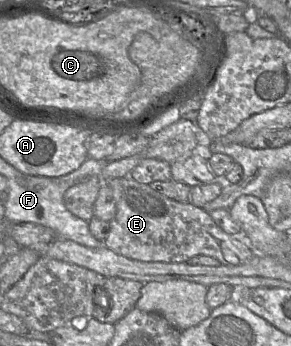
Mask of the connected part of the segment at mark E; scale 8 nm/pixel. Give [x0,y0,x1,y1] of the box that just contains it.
[104,176,254,266]

